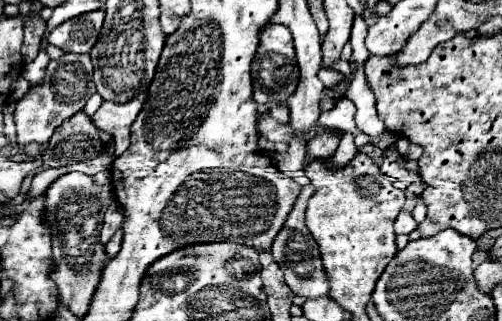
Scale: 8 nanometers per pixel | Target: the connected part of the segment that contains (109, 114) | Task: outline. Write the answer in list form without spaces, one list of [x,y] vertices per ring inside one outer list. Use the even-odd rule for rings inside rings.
[[[139,93],[127,103],[115,103],[115,101],[103,101],[103,105],[97,109],[97,113],[91,117],[97,129],[109,133],[115,141],[115,155],[121,155],[129,147],[129,135],[131,125],[141,111],[141,105],[145,101],[145,93]]]

